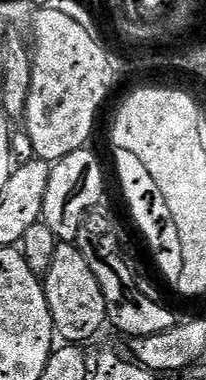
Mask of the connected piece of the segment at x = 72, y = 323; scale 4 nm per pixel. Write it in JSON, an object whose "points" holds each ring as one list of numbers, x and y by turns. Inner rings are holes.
{"points":[[58,244,55,259,43,278,47,307,51,311,53,332,65,343,86,343,107,325,107,303,103,299,103,287,95,279,95,271,87,267,87,259,77,250,76,244]]}

